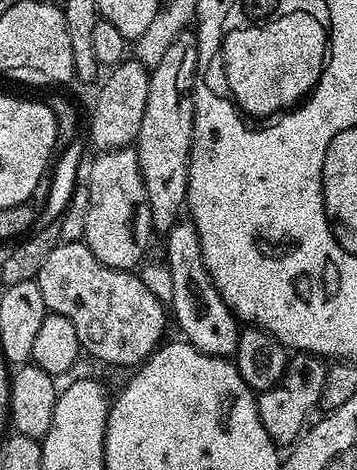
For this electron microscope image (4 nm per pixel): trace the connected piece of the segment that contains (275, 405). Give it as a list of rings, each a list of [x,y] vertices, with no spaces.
[[[300,352],[289,357],[286,373],[282,375],[282,381],[279,384],[257,393],[260,422],[264,430],[268,432],[268,438],[274,440],[275,444],[290,446],[302,435],[311,419],[310,411],[318,408],[318,399],[324,388],[326,370],[327,365],[323,357],[313,356],[311,352]]]

